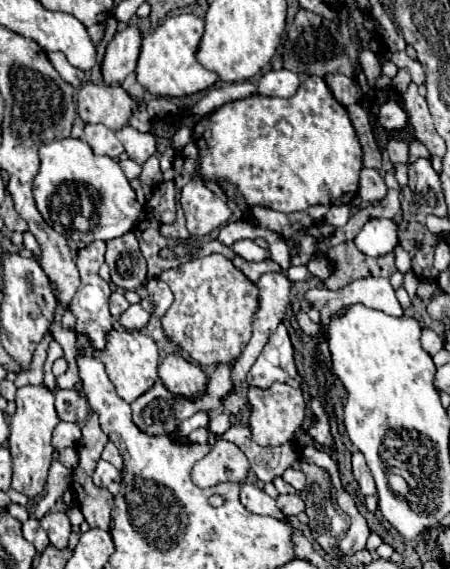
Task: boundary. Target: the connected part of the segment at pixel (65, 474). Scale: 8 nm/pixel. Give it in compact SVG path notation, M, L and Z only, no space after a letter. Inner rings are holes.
M53 461L47 477L47 493L43 495L43 499L35 507L35 519L37 521L41 521L45 517L45 513L69 489L69 485L71 485L71 471L65 465L61 465L59 461Z

